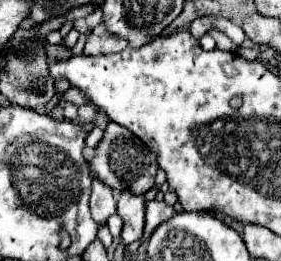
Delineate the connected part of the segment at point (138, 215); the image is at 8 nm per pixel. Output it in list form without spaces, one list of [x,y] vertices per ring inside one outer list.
[[[123,192],[119,196],[117,214],[123,220],[123,242],[139,242],[143,238],[143,226],[145,226],[145,200],[143,196],[135,196],[129,192]]]

